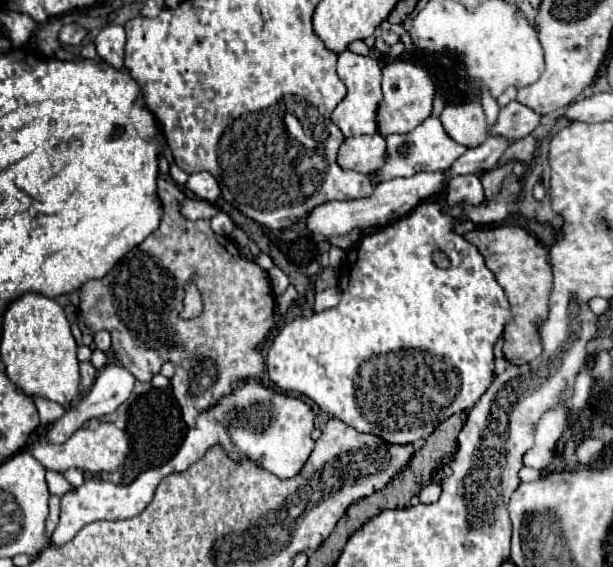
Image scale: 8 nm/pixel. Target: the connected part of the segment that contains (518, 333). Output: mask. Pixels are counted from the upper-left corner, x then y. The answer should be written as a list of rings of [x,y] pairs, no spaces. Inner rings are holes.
[[[500,226],[500,228],[472,230],[466,232],[464,238],[478,248],[482,254],[486,266],[494,276],[498,276],[498,284],[504,288],[508,302],[510,302],[510,312],[512,320],[504,326],[504,358],[510,364],[526,364],[532,362],[536,356],[542,352],[540,344],[540,326],[544,324],[548,316],[548,307],[544,307],[544,288],[552,288],[552,268],[548,262],[548,250],[538,244],[538,240],[528,234],[520,226]]]

